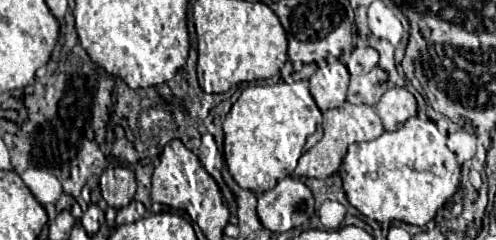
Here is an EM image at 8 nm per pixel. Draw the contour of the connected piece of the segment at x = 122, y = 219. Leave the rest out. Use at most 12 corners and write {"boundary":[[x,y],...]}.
{"boundary":[[132,200],[116,214],[116,224],[136,222],[144,218],[142,202]]}

